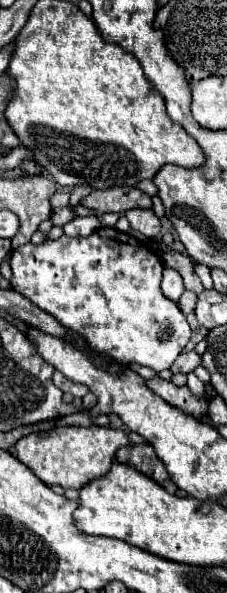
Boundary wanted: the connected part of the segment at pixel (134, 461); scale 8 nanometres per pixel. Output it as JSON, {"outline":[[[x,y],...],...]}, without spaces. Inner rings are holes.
{"outline":[[[135,444],[135,446],[129,446],[129,448],[119,448],[115,458],[117,458],[117,462],[127,464],[127,466],[139,470],[141,474],[149,476],[151,480],[161,484],[167,492],[171,492],[171,494],[177,492],[177,486],[171,482],[169,472],[165,470],[161,460],[157,458],[151,444]]]}

